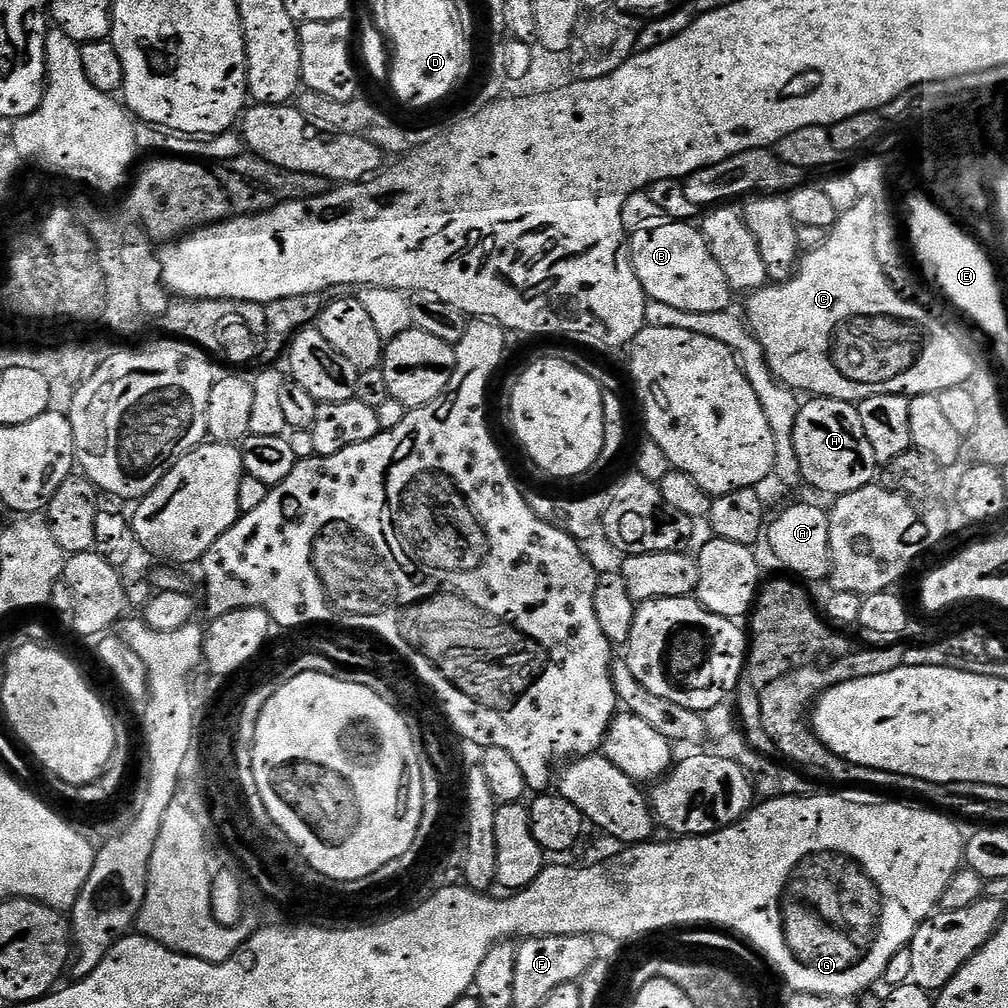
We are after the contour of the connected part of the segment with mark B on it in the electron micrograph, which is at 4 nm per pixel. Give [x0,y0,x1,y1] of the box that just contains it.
[630,222,733,314]

